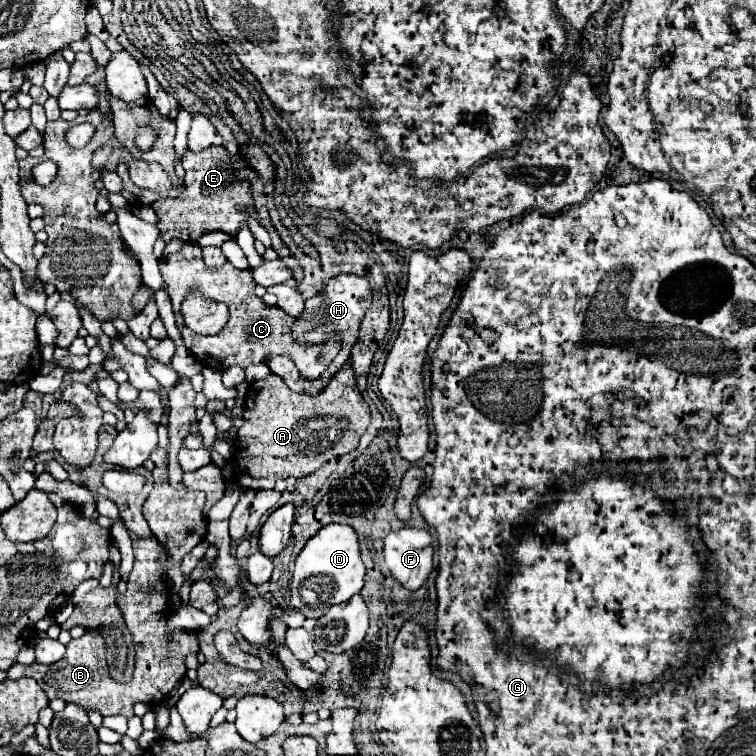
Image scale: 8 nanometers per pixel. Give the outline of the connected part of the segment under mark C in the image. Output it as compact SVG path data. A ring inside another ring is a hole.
M184 244L180 248L180 252L170 254L166 260L160 260L160 272L166 282L170 300L172 300L176 324L178 324L178 330L182 332L184 346L198 358L198 362L202 366L224 372L230 366L248 368L252 364L266 362L274 354L282 354L282 356L290 356L290 360L296 364L296 368L300 370L300 374L306 380L316 380L322 376L322 372L328 368L328 364L336 358L336 354L342 348L340 334L334 334L324 344L298 344L292 336L292 326L294 326L296 318L288 316L278 306L268 306L262 298L258 298L254 294L256 282L254 282L250 270L238 270L232 264L224 264L220 268L206 268L202 262L202 250L198 244ZM190 286L198 286L202 290L202 294L212 300L226 302L226 306L230 310L230 318L220 334L202 336L182 324L180 304ZM320 354L324 354L324 360L316 360Z

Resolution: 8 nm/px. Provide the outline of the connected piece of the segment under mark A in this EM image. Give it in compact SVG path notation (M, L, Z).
M352 366L338 370L318 396L294 394L274 374L256 380L248 386L244 426L234 444L234 478L244 490L274 488L278 478L304 478L324 462L354 450L370 418L372 412L358 390Z

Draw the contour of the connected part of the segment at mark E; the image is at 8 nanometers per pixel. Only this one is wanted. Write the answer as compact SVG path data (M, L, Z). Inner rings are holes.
M208 146L200 152L186 150L180 162L186 172L184 196L178 196L176 200L160 198L152 204L158 216L156 226L160 228L160 238L164 242L170 242L172 238L196 242L204 232L212 230L220 230L236 238L236 234L240 232L240 224L248 224L248 216L256 218L262 224L262 218L250 194L252 182L244 176L244 170L252 170L250 160L242 154L242 150L230 152L228 146ZM240 204L244 206L244 210L238 210Z

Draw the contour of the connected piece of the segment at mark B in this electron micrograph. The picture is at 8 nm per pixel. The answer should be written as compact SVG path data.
M138 538L134 540L134 568L128 576L128 590L118 596L118 608L122 610L124 623L134 640L135 662L134 674L130 682L116 682L110 676L110 666L106 660L108 646L102 638L100 630L88 630L82 638L72 640L68 644L66 658L54 662L54 670L46 670L42 664L14 664L8 668L8 678L18 680L24 676L32 676L38 680L42 690L46 690L48 698L62 698L66 702L74 702L78 706L84 706L86 710L100 710L102 716L122 714L126 718L132 718L134 704L158 704L168 698L172 688L182 680L186 674L186 656L190 652L200 652L198 632L194 630L174 630L168 632L168 598L170 598L170 586L164 578L166 566L168 566L168 554L164 546L156 538Z

